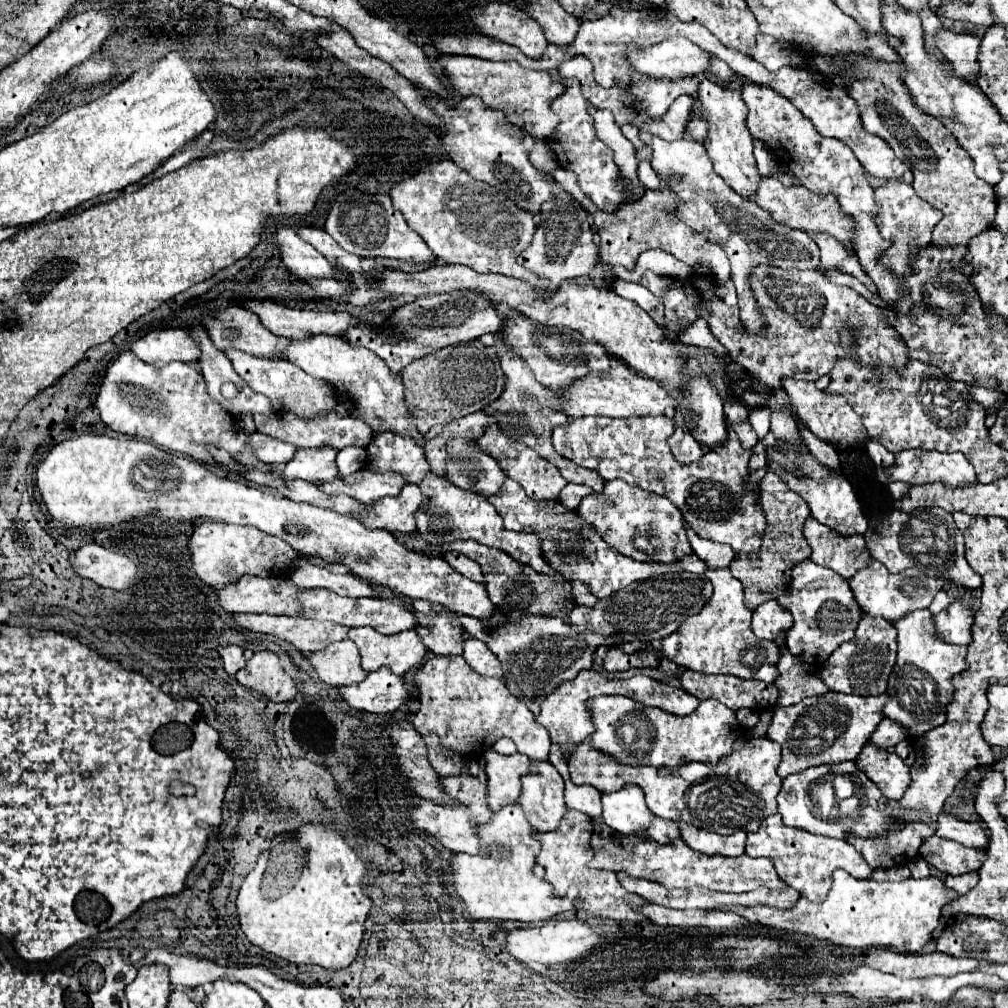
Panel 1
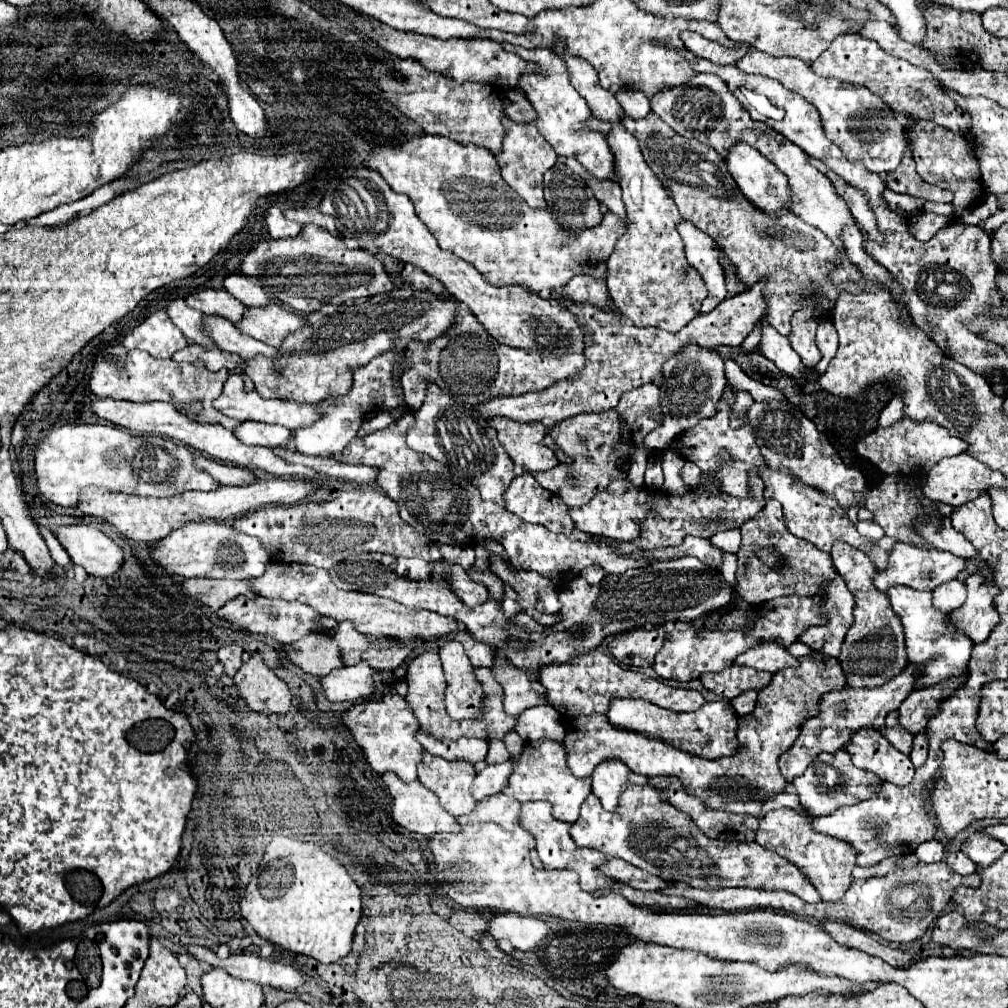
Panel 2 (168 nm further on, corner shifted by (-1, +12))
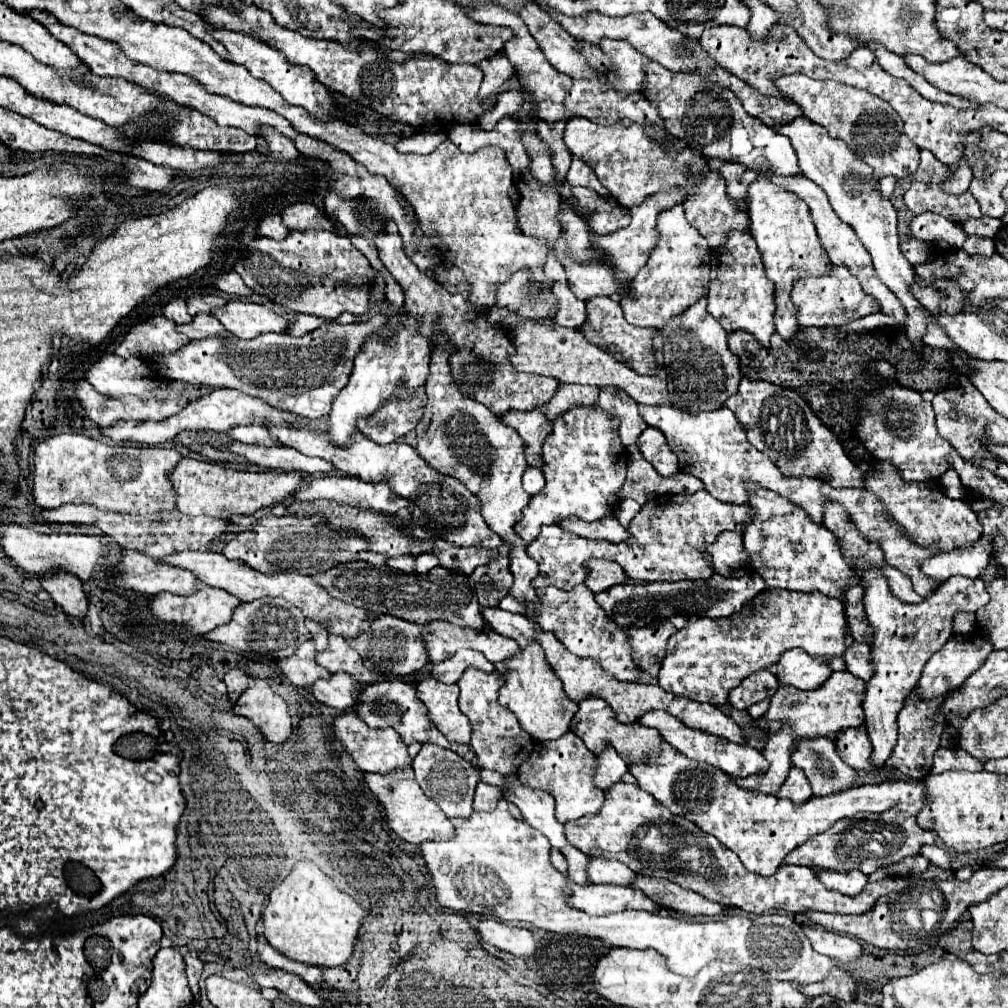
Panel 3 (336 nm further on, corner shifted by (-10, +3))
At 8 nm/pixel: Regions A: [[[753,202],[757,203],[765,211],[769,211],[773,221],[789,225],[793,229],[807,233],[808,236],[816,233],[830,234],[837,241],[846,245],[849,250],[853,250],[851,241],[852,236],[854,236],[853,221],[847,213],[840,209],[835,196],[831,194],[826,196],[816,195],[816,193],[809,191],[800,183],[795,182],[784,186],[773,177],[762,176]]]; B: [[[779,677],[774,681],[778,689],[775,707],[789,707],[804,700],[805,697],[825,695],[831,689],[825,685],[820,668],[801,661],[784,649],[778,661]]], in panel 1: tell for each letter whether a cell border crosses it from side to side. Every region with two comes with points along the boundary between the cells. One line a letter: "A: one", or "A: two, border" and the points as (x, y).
A: one
B: one

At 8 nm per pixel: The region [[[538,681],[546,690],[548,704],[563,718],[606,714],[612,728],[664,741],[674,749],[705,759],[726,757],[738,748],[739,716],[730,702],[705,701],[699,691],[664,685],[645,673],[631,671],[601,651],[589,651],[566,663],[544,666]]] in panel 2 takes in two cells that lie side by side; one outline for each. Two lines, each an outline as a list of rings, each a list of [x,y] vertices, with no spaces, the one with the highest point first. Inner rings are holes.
[[[598,650],[573,656],[566,663],[552,663],[542,667],[538,681],[546,690],[548,704],[567,719],[591,714],[606,714],[612,698],[640,698],[658,707],[678,712],[695,711],[706,703],[706,699],[699,691],[664,685],[645,673],[631,671],[616,662],[612,656]]]
[[[612,698],[606,716],[612,728],[625,729],[643,737],[664,741],[674,749],[705,759],[726,757],[736,753],[738,748],[736,732],[739,716],[726,700],[706,701],[695,711],[678,712],[658,707],[640,698]]]

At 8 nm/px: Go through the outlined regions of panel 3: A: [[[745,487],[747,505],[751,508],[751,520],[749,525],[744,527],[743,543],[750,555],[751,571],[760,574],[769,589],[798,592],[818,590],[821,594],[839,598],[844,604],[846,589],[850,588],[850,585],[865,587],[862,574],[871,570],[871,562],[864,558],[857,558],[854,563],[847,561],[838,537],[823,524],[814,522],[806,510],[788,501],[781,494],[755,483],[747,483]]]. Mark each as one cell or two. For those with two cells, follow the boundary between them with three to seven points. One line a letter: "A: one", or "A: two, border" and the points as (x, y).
A: one

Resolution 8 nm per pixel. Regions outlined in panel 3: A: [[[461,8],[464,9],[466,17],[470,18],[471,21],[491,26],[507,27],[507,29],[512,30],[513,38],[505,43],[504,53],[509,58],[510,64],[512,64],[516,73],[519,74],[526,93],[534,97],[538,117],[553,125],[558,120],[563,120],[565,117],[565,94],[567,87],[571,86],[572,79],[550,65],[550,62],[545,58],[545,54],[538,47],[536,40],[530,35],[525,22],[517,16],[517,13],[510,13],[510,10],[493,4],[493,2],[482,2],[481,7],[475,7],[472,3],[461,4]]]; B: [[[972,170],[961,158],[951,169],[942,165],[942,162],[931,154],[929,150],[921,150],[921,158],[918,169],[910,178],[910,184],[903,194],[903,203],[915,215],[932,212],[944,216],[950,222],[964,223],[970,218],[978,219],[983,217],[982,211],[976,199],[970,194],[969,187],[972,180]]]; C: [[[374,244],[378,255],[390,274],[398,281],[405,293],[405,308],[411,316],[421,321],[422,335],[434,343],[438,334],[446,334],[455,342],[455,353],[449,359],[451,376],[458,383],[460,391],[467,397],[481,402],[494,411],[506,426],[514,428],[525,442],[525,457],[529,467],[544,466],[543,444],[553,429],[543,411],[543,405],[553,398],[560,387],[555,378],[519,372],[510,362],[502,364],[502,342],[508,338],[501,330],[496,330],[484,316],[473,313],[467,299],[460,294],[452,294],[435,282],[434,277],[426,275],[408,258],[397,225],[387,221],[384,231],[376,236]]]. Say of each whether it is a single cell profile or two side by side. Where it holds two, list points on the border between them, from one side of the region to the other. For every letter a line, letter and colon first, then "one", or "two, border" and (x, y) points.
A: one
B: two, border (951, 169), (940, 185), (946, 191), (954, 194), (968, 190)
C: two, border (541, 408), (537, 406), (531, 409), (514, 409), (499, 417)

